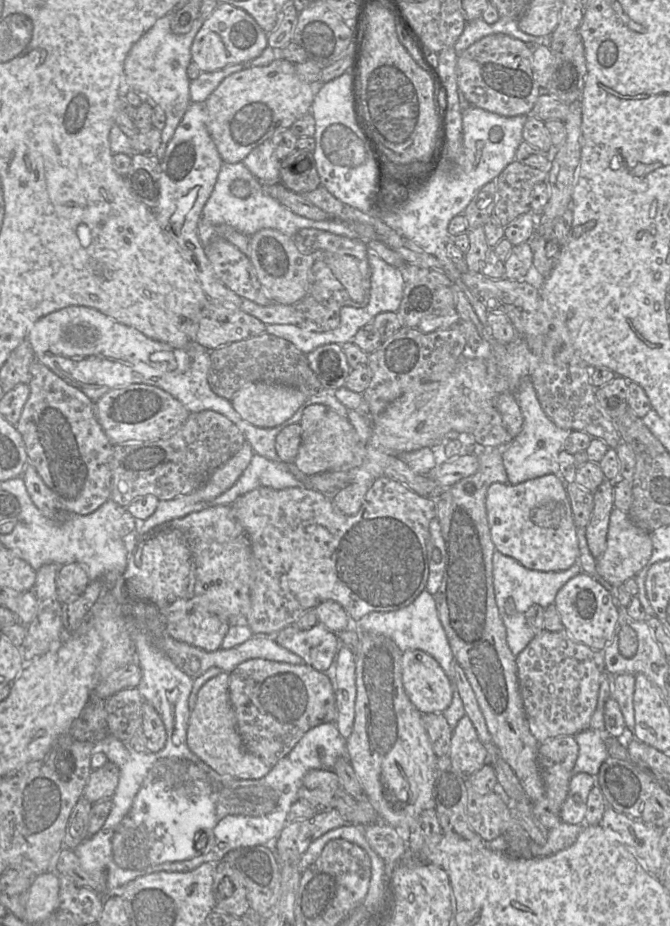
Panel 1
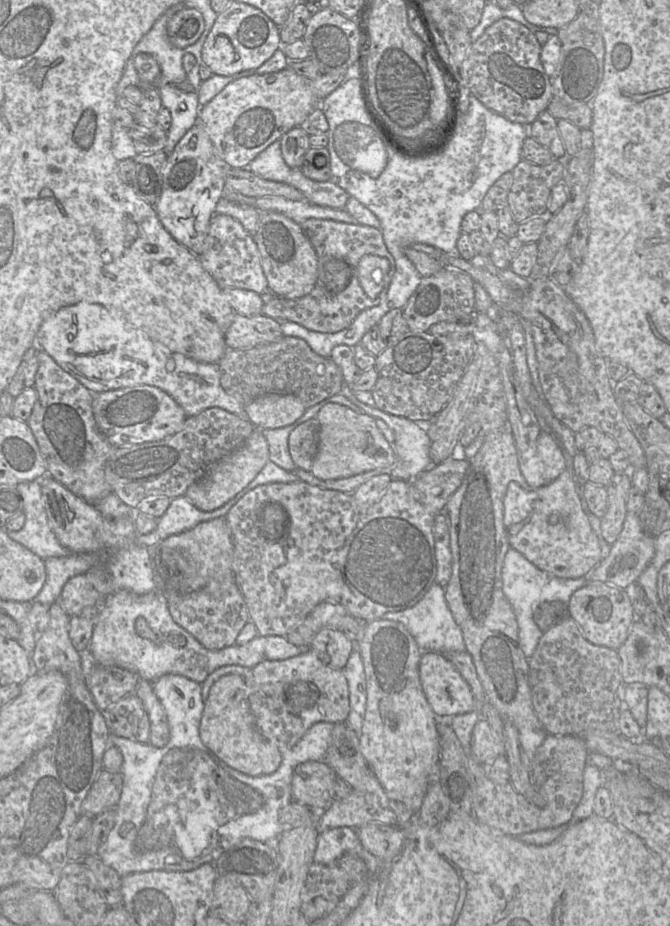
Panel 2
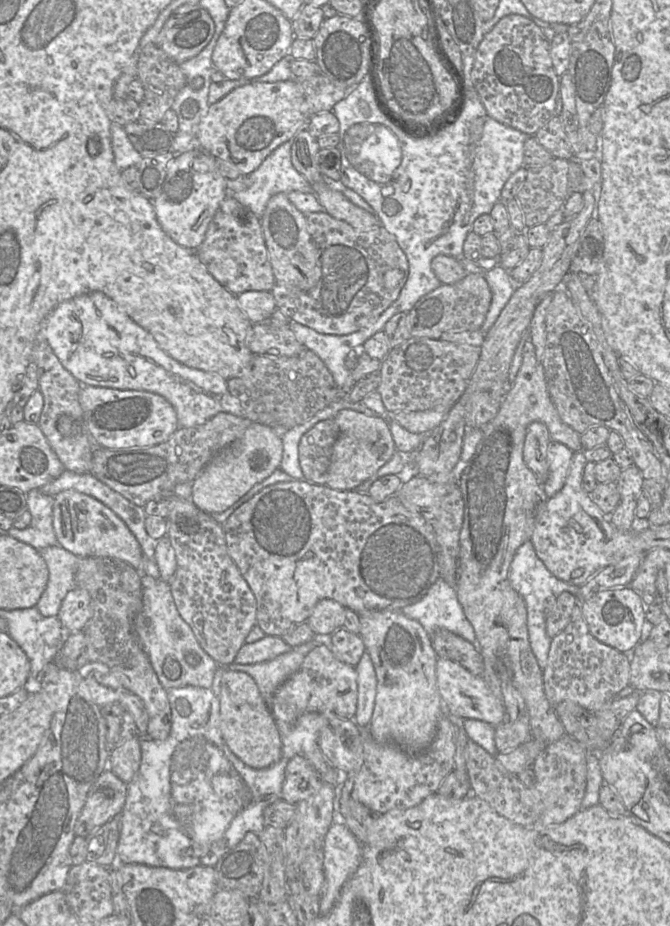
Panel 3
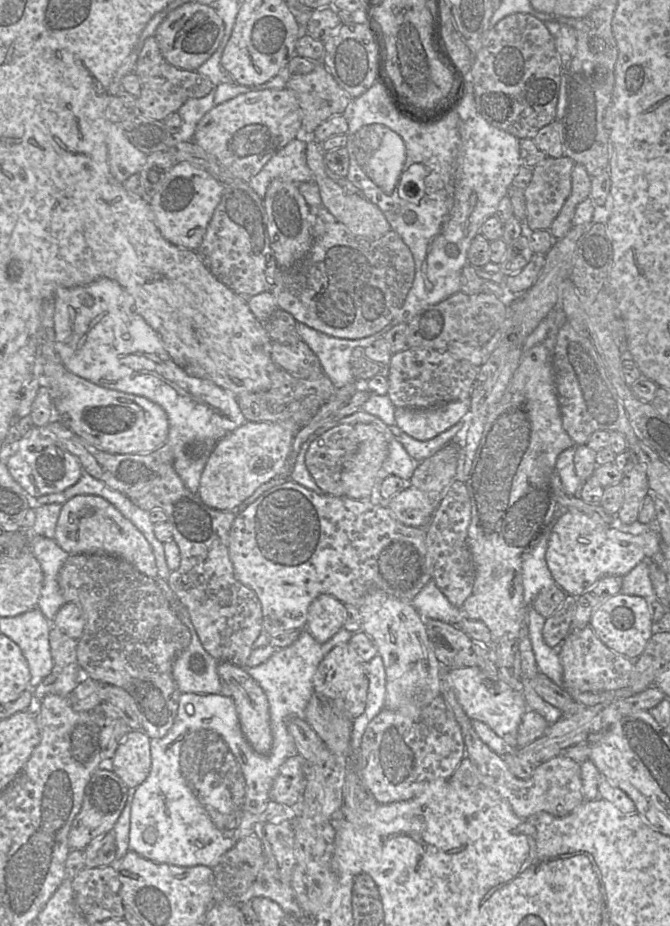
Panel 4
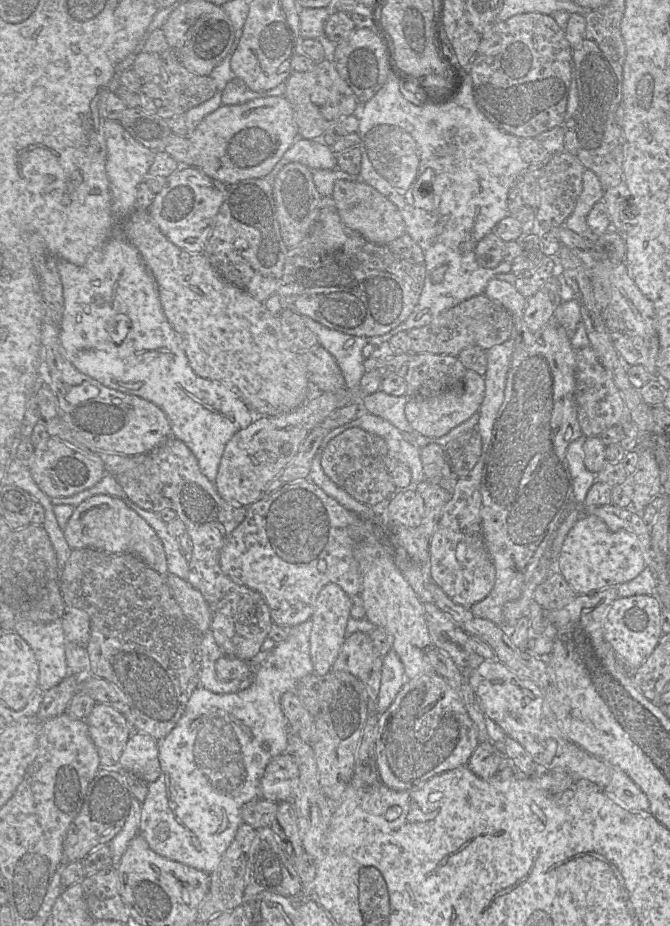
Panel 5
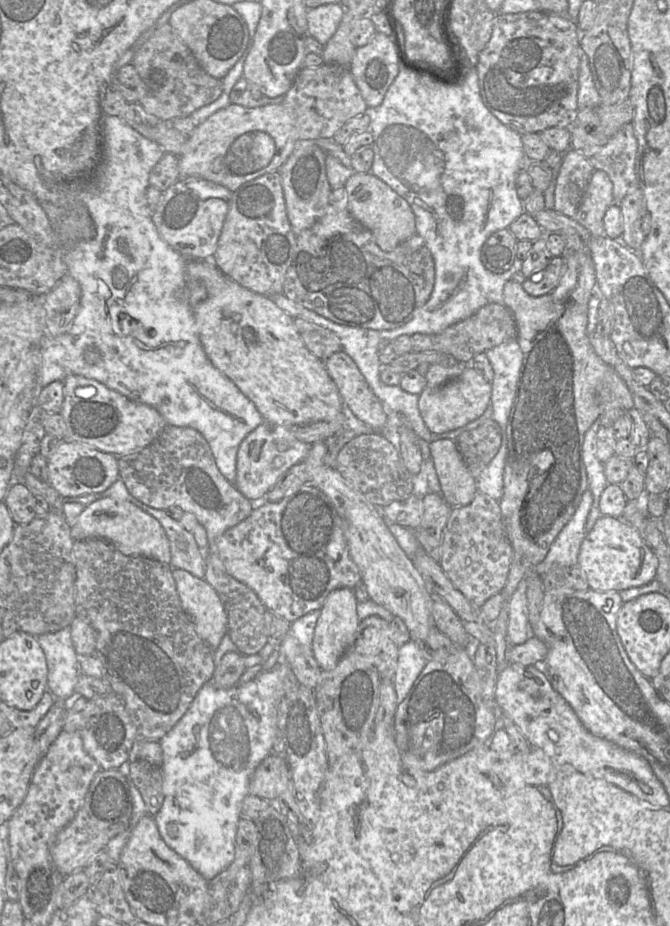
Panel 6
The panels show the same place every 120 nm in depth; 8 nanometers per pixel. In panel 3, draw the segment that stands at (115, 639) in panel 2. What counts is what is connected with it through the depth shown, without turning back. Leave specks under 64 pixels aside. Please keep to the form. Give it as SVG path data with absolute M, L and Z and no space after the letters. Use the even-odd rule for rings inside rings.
M142 575L141 582L142 608L134 617L133 627L160 684L166 690L186 686L211 688L219 664L202 649L191 627L181 618L170 585L161 578L148 575ZM266 635L262 639L249 644L244 644L238 651L234 663L257 664L272 660L277 656L287 653L292 649L279 636ZM167 658L177 661L181 666L181 675L176 680L170 680L164 673L163 666Z

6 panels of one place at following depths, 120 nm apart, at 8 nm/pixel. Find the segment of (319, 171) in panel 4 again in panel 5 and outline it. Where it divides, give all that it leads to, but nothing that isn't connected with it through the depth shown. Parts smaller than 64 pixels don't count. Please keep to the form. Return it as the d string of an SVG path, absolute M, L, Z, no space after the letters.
M338 179L334 184L331 197L336 203L343 222L374 244L390 243L406 233L405 223L397 207L360 179Z

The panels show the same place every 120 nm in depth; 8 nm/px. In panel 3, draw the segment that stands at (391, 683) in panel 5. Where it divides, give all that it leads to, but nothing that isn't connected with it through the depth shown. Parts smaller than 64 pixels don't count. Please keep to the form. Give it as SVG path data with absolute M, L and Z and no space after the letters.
M365 651L356 665L358 681L358 702L354 722L363 730L371 721L377 692L377 676L373 662Z

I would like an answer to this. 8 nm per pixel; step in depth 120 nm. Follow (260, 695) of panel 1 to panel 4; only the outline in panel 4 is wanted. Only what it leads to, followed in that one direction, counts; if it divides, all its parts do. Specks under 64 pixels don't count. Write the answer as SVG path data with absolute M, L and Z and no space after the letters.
M349 642L334 646L320 662L314 676L314 692L331 700L342 699L351 717L356 719L364 713L369 687L366 663L363 662Z

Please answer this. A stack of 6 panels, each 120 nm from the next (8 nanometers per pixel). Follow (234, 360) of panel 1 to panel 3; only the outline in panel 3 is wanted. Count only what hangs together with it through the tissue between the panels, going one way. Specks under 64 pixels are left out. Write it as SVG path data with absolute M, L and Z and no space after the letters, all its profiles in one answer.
M307 348L293 357L254 355L242 375L226 381L230 394L239 400L243 408L244 417L252 422L271 426L276 431L286 431L301 425L330 403L339 398L347 398L342 397L341 390L325 363Z

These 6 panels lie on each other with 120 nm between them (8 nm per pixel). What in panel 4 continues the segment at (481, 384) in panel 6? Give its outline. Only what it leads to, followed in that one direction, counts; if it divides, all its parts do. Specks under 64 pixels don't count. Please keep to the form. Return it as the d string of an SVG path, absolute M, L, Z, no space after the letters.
M470 397L428 409L396 408L396 431L420 440L430 440L460 422L470 411Z

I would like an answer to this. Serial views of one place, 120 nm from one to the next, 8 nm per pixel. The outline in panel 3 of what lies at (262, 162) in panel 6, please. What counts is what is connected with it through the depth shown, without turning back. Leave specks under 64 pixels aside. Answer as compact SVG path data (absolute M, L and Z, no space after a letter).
M297 79L245 84L209 106L207 114L198 124L197 145L215 158L233 164L240 172L248 175L278 146L291 140L301 129L307 128L309 120L309 102Z

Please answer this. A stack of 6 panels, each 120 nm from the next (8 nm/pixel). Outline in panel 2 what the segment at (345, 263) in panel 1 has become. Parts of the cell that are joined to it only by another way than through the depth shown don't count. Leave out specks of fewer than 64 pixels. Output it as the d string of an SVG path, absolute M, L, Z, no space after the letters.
M364 255L358 264L358 279L365 294L375 299L384 287L388 287L391 277L389 261L376 255Z

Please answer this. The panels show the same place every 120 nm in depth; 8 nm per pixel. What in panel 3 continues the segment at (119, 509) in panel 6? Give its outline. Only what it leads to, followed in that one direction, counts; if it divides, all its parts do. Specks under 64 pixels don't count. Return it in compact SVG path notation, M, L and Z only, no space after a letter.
M75 490L54 497L53 530L58 545L80 557L107 557L124 561L142 573L145 556L125 522L99 500Z

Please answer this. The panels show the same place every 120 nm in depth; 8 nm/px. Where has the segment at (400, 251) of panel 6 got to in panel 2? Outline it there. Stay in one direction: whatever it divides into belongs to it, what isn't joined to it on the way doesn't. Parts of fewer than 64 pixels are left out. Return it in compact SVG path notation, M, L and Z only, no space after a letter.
M309 218L300 226L317 255L317 281L306 296L298 299L280 298L283 321L298 323L312 331L336 333L348 328L362 311L387 300L388 287L384 287L378 297L371 299L365 294L358 279L358 264L364 255L386 258L391 266L389 277L395 272L394 258L385 245L380 229L317 218Z

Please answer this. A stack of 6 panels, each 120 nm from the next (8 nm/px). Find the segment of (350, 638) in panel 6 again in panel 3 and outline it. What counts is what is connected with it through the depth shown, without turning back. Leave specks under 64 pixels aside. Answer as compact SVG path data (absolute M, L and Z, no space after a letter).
M322 599L314 607L308 624L318 637L329 637L343 627L346 608L332 599Z

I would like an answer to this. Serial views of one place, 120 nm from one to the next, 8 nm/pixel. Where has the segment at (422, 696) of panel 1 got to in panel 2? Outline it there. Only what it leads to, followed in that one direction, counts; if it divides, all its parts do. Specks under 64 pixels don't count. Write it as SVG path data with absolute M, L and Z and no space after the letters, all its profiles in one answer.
M423 652L419 676L426 698L440 720L476 711L470 686L442 653Z

